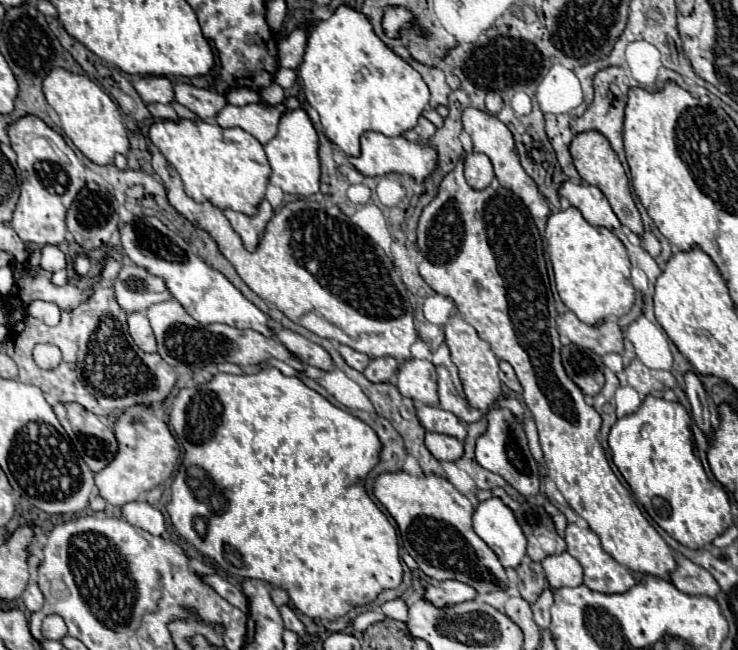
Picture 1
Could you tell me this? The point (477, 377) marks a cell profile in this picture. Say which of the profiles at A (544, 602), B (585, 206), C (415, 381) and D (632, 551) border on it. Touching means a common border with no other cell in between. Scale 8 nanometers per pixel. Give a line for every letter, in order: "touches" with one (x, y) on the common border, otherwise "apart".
A: apart
B: apart
C: apart
D: touches (478, 335)

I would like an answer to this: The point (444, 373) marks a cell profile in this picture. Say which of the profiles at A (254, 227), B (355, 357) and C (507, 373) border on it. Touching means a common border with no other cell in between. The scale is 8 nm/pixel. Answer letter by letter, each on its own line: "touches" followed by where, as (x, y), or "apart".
A: apart
B: apart
C: apart

